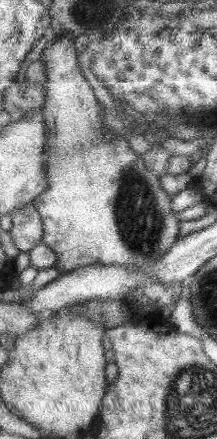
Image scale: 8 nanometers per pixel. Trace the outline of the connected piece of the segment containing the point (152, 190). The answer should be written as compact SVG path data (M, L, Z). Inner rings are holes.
M59 37L55 41L49 42L47 47L43 50L41 60L43 60L43 66L45 66L45 82L43 83L43 90L45 90L45 104L42 106L43 120L45 120L45 146L47 146L47 159L45 159L45 170L47 170L47 189L37 196L32 204L39 212L42 221L42 237L41 244L47 245L47 247L53 249L57 254L57 261L55 261L54 267L59 271L59 275L65 272L73 271L75 268L82 268L87 265L123 265L127 266L127 270L137 270L137 268L151 268L151 262L161 258L163 254L167 253L167 250L173 246L175 240L179 238L179 222L180 219L175 217L175 213L171 211L171 198L166 191L161 189L160 177L151 173L145 165L143 165L143 159L140 155L137 155L135 151L129 146L126 140L119 140L119 137L115 133L111 133L107 127L105 127L105 112L102 111L102 105L98 103L93 88L89 85L89 82L83 76L83 72L79 66L77 60L77 51L73 47L73 41L69 37Z

